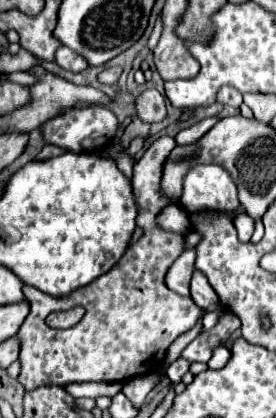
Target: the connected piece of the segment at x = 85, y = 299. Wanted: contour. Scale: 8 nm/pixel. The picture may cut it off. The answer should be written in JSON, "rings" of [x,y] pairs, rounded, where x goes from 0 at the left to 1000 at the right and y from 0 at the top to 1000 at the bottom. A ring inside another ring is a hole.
{"rings":[[[580,323],[565,328],[522,371],[486,390],[486,428],[478,428],[478,452],[493,471],[493,495],[500,495],[500,538],[522,548],[522,567],[486,581],[435,629],[406,639],[406,648],[362,658],[362,667],[341,667],[319,677],[319,687],[290,687],[261,699],[246,711],[203,713],[185,706],[130,696],[123,687],[87,687],[87,711],[109,725],[109,749],[87,763],[72,792],[58,797],[58,811],[72,816],[72,897],[65,911],[94,931],[130,931],[152,921],[239,921],[261,911],[457,911],[486,897],[529,897],[536,878],[543,892],[580,888],[587,864],[601,854],[609,825],[681,782],[703,782],[725,739],[696,715],[667,715],[659,706],[638,706],[630,696],[609,696],[594,682],[594,658],[616,644],[616,634],[638,624],[638,615],[659,605],[659,562],[652,557],[609,557],[565,538],[565,514],[587,495],[609,486],[645,486],[645,481],[601,481],[580,467],[580,419],[587,419],[587,390],[609,376],[609,366],[630,356],[638,337],[616,323]],[[297,730],[312,739],[304,758],[254,787],[188,787],[167,778],[167,754],[181,744],[225,744],[225,739],[261,739],[261,734]]]}

